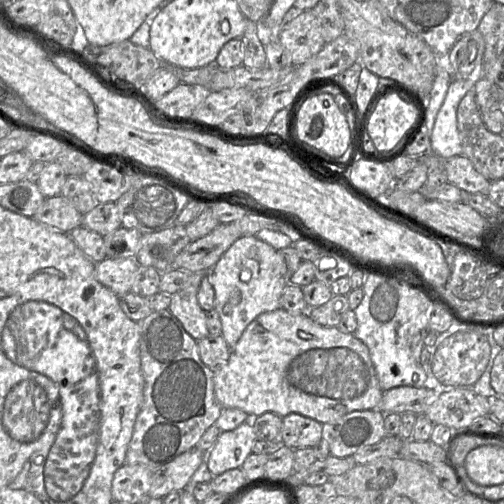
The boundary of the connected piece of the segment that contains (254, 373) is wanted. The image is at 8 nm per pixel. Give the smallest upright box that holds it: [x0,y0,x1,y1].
[213,308,383,424]

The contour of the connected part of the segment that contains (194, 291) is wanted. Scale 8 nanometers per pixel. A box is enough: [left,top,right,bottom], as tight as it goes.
[169,273,209,340]

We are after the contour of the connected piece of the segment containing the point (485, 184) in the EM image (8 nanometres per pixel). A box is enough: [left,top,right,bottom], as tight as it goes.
[444,155,491,194]

